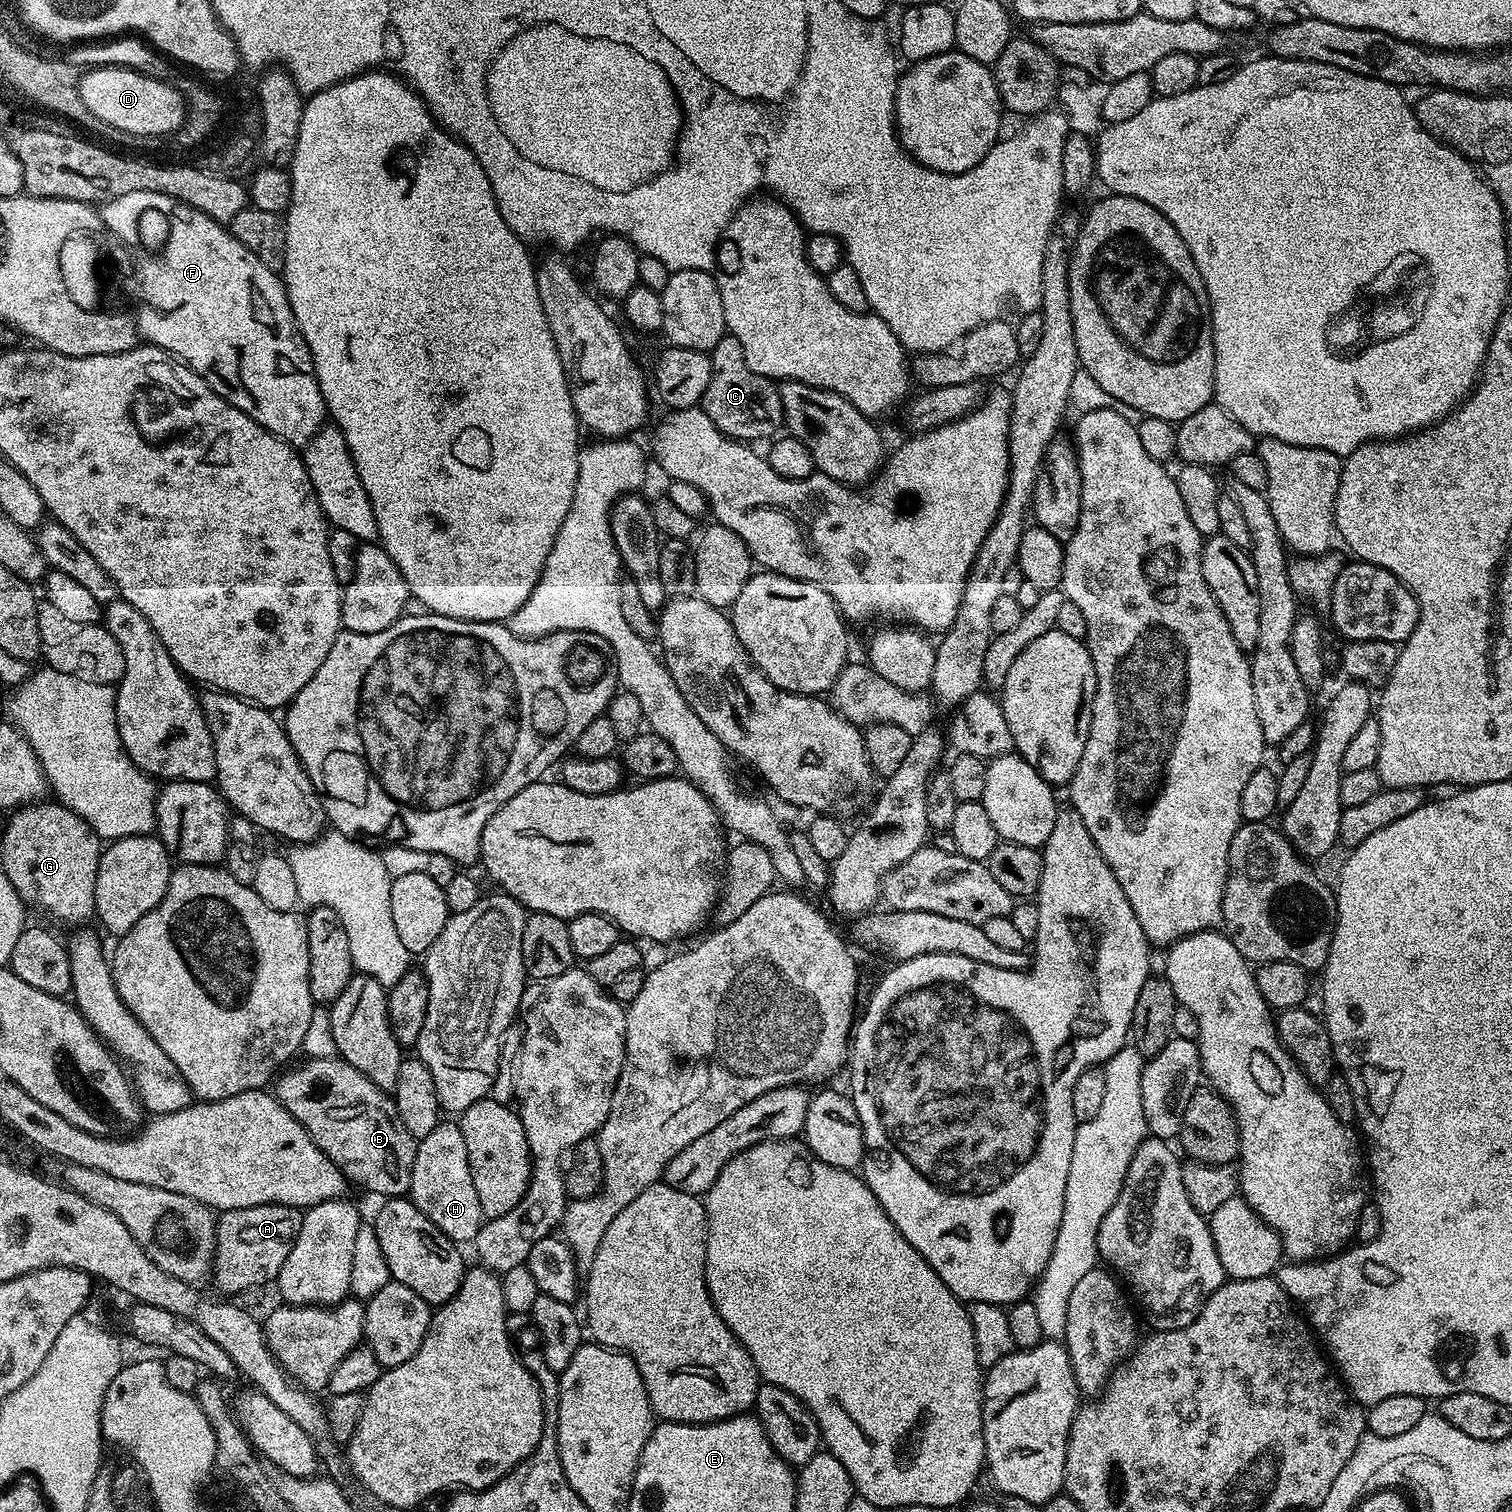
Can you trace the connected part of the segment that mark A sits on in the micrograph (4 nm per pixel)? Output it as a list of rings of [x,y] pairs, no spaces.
[[[259,1204],[249,1208],[229,1208],[216,1221],[216,1250],[210,1265],[216,1271],[216,1288],[220,1292],[244,1292],[275,1281],[286,1260],[303,1213],[285,1204]]]

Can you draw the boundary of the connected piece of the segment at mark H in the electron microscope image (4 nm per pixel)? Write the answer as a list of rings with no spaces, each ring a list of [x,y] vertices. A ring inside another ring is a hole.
[[[441,1122],[430,1130],[430,1134],[419,1137],[416,1145],[416,1157],[414,1158],[414,1170],[410,1182],[410,1199],[446,1238],[456,1241],[457,1245],[464,1246],[464,1243],[475,1241],[478,1230],[482,1227],[486,1217],[482,1206],[478,1202],[478,1190],[474,1190],[474,1178],[470,1174],[470,1162],[466,1154],[466,1138],[462,1138],[462,1130],[459,1123]]]

